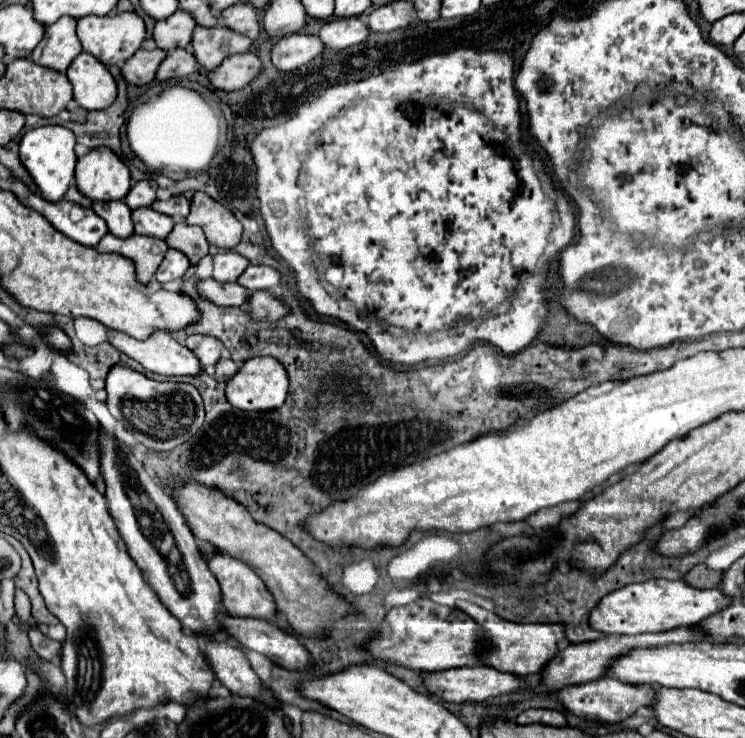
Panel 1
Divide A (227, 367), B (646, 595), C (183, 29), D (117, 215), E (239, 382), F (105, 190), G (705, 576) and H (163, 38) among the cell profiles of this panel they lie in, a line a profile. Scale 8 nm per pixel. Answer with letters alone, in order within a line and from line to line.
A
B
C H
D
E
F
G

